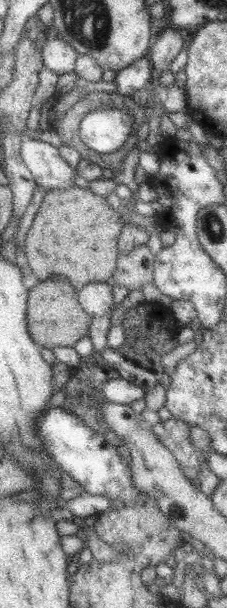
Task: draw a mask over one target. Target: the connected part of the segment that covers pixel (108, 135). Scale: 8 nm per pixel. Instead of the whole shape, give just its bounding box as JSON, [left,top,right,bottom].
[78,108,133,155]

